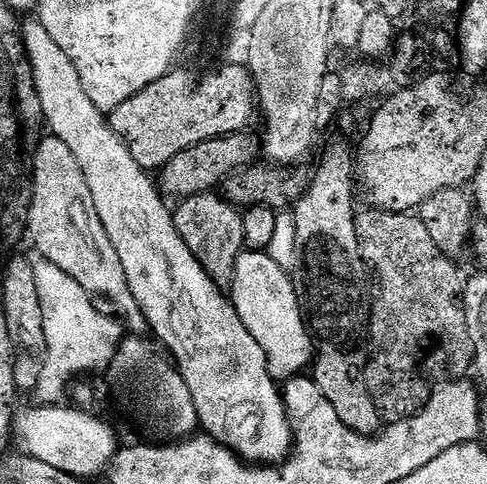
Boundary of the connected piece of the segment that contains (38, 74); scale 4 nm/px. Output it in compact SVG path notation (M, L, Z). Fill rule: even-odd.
M32 20L25 26L23 23L22 37L30 64L36 62L36 58L44 58L44 62L36 62L36 67L32 69L32 79L40 78L40 86L36 89L38 96L48 90L48 98L41 102L47 129L52 129L49 131L76 153L80 168L93 193L98 216L105 224L106 232L121 257L133 296L151 324L151 332L156 333L169 346L167 349L171 357L178 363L180 375L184 377L186 388L194 400L196 417L203 433L216 439L220 445L228 447L245 463L279 464L285 461L292 453L294 445L292 426L288 422L277 379L272 378L268 371L268 361L262 344L254 340L254 336L238 316L235 306L226 297L225 291L204 270L201 259L193 255L183 242L182 236L175 228L173 211L163 202L165 199L157 183L148 179L151 177L136 163L128 147L120 141L119 133L112 129L105 115L97 110L96 105L86 96L78 72L66 52L62 52L62 48L54 44L54 40L39 20Z

